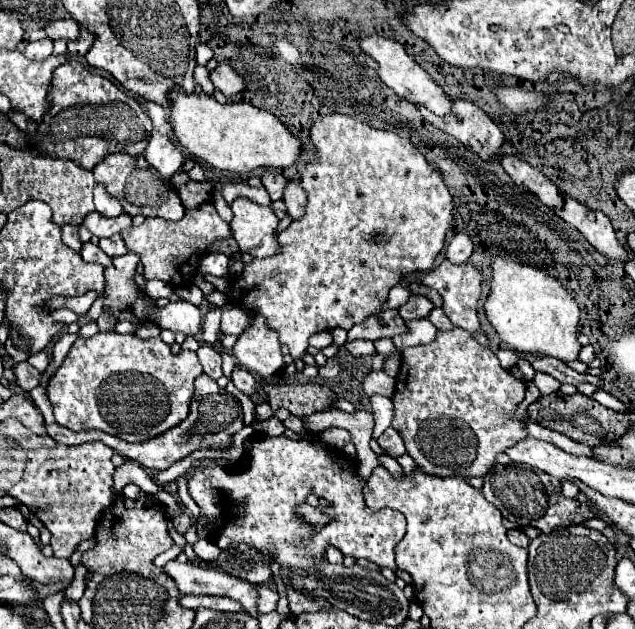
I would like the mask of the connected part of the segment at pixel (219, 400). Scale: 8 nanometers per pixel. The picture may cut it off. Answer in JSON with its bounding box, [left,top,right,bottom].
[97,374,245,472]

